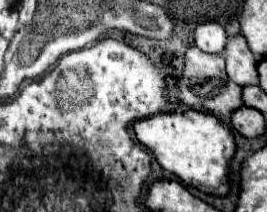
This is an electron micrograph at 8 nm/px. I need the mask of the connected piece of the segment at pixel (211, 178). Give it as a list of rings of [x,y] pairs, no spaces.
[[[190,108],[184,112],[160,112],[152,118],[138,120],[132,128],[136,132],[136,140],[152,150],[156,162],[166,172],[176,174],[184,184],[216,196],[224,196],[228,192],[228,160],[236,150],[228,124],[208,112]]]

